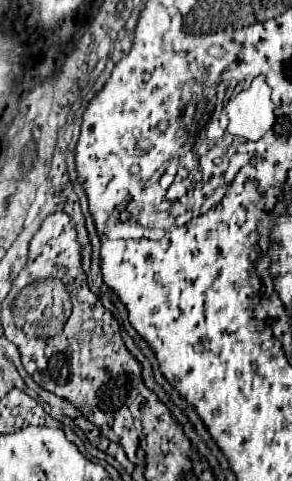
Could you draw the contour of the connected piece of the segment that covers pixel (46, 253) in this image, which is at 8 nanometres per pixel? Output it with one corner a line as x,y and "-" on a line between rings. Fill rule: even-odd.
59,211
43,221
43,225
29,243
27,265
17,279
41,281
41,277
61,279
63,285
67,285
67,293
73,307
71,307
71,315
63,321
63,329
59,329
59,333
51,333
51,329
47,329
47,323
39,327
23,329
23,333
27,333
27,341
19,341
23,367
39,387
75,405
83,413
83,417
87,417
99,429
103,437
121,443
123,439
121,433
125,429
135,431
135,411
129,411
125,403
119,405
117,403
119,397
113,397
113,401
109,401
109,391
111,395
119,395
119,389
123,385
123,395
125,395
125,389
129,385
129,393
131,393
129,399
133,401
135,391
141,385
141,377
139,377
141,369
121,341
119,323
101,305
99,297
93,295
87,285
87,277
81,269
77,233
67,213
-
105,399
107,405
101,405
101,401
105,403

